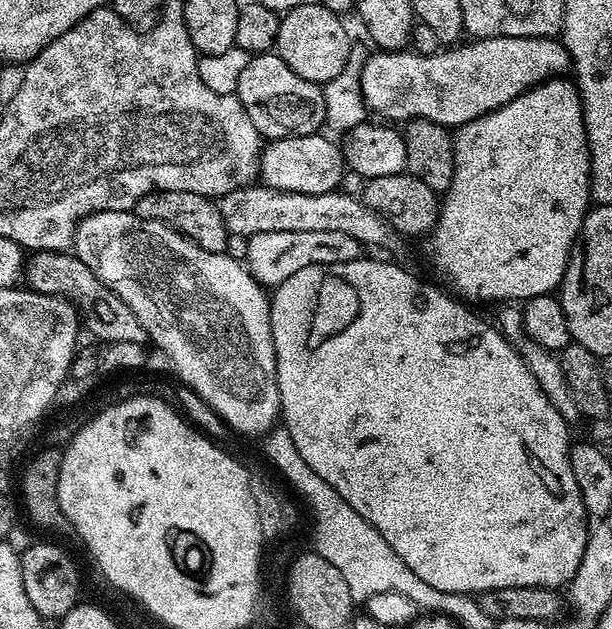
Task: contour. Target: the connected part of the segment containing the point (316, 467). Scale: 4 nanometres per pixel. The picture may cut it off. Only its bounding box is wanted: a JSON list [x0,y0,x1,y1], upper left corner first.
[270,255,590,595]

